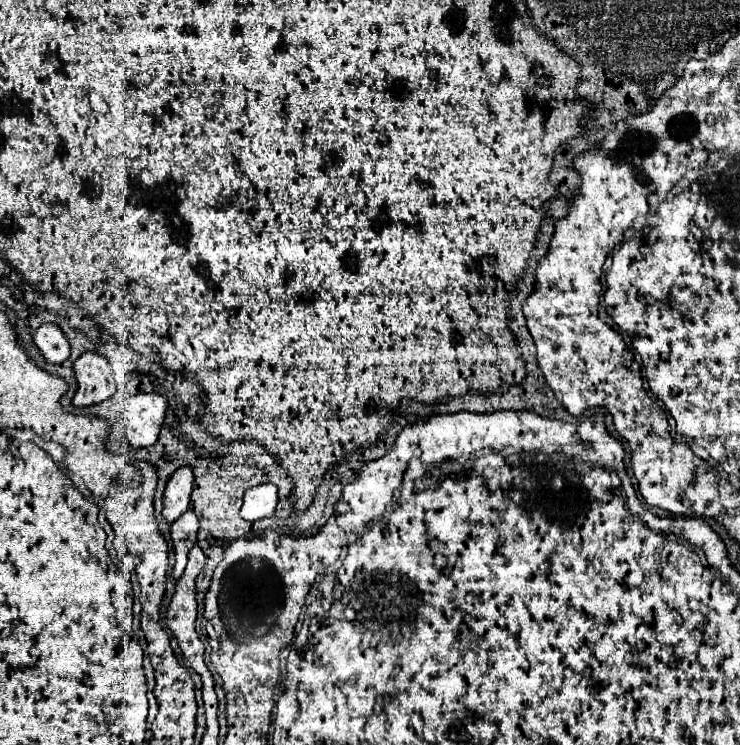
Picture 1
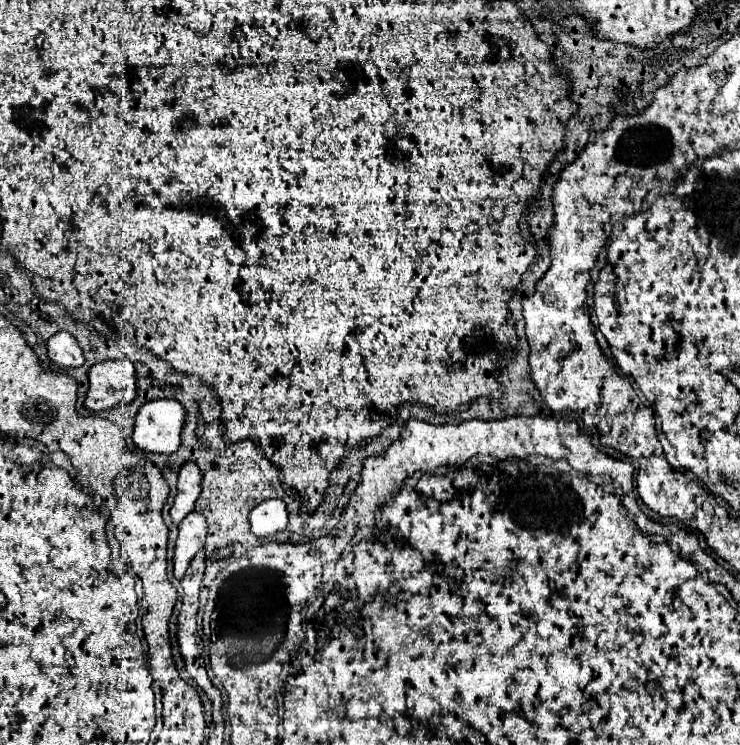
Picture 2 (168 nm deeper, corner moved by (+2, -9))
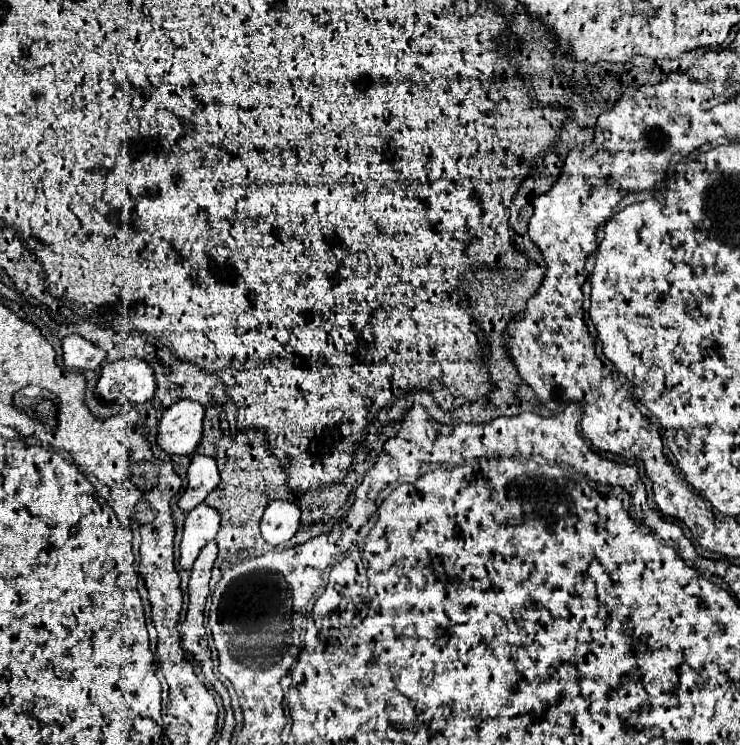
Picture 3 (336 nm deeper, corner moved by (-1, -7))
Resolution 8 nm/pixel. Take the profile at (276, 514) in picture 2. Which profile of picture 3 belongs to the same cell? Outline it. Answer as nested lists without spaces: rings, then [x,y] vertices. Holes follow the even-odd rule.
[[[269,501],[261,519],[261,535],[271,545],[289,541],[299,527],[299,507],[291,501]]]

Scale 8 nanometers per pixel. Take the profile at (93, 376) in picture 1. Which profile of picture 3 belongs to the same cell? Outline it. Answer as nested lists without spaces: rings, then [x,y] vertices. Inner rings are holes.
[[[125,357],[101,367],[95,397],[101,403],[145,403],[155,393],[151,367],[139,357]]]

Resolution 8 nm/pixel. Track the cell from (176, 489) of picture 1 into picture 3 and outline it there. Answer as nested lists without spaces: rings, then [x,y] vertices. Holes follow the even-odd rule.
[[[193,455],[187,471],[187,489],[181,493],[177,505],[181,511],[189,513],[195,505],[203,503],[205,497],[219,485],[219,471],[213,457]]]

